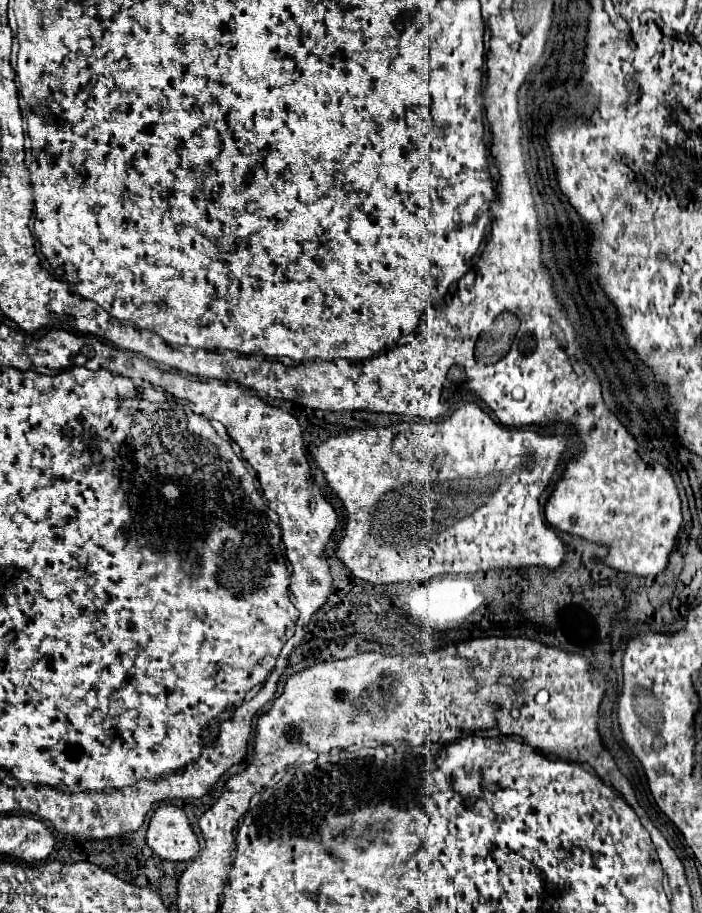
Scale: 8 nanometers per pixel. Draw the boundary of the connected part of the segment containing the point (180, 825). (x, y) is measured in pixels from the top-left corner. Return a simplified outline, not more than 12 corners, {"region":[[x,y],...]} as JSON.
{"region":[[174,805],[154,811],[146,843],[160,859],[190,861],[200,843]]}

